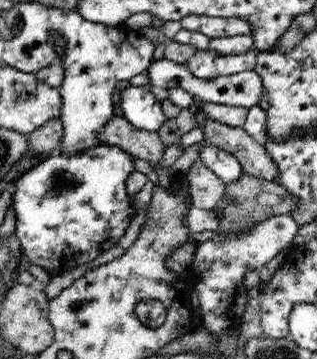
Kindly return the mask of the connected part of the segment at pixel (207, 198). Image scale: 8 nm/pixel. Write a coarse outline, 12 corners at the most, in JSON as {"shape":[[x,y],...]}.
{"shape":[[201,161],[185,178],[193,206],[211,210],[225,183]]}

